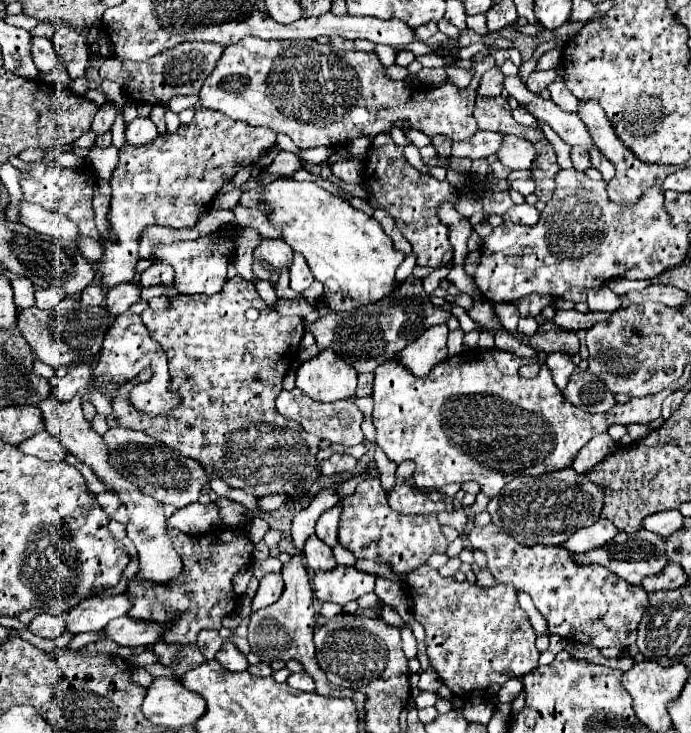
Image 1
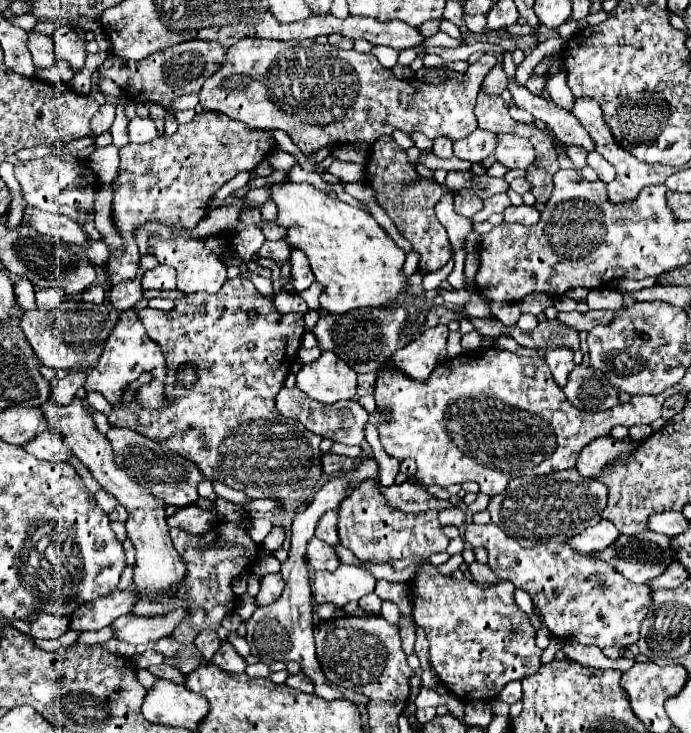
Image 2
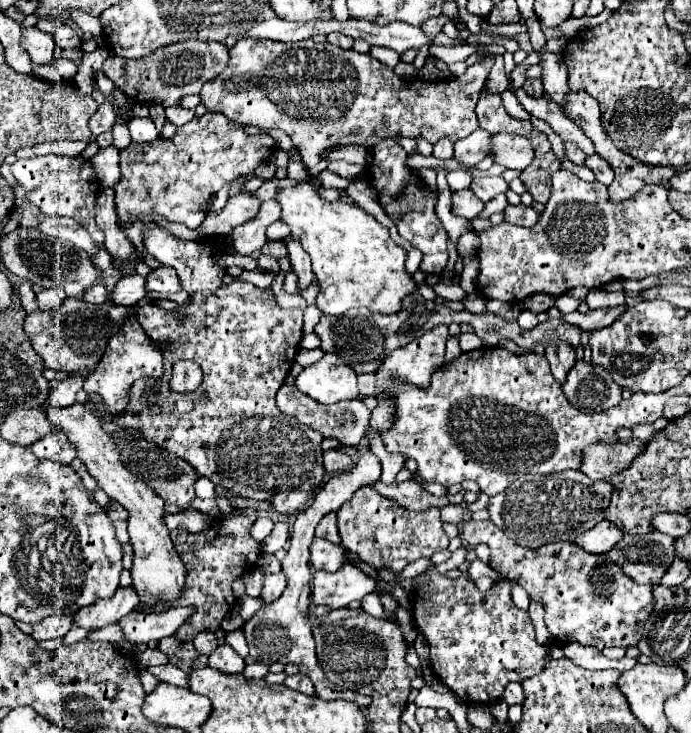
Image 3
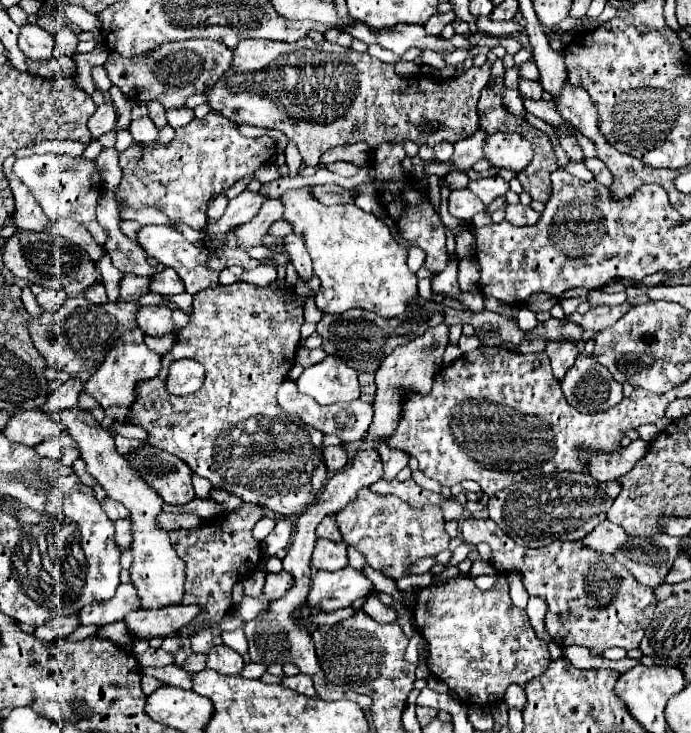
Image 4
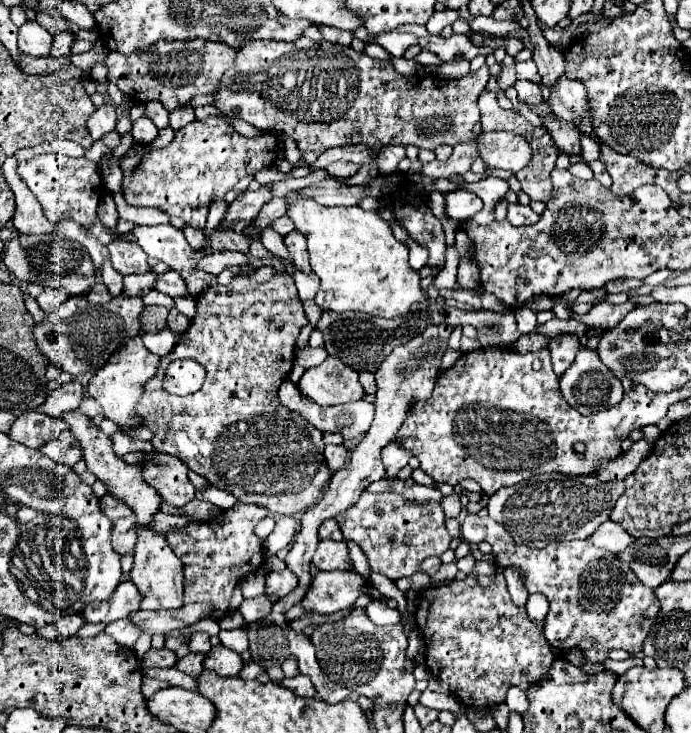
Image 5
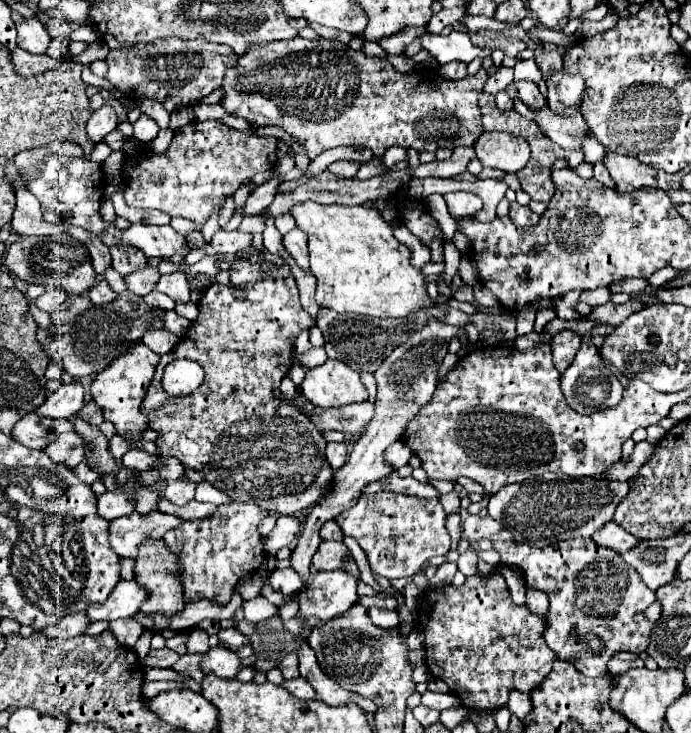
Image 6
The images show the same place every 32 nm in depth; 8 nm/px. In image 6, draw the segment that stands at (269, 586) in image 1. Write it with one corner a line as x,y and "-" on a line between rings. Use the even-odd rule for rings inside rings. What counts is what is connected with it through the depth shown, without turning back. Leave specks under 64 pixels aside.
284,568
284,570
274,570
270,574
270,586
276,592
282,592
284,596
294,594
296,590
300,590
300,576
296,576
296,572
292,572
292,568

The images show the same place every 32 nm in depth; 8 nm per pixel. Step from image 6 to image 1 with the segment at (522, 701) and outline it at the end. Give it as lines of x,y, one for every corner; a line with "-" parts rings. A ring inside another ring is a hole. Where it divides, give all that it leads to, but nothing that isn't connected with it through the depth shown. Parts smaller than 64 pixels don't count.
510,678
510,680
504,682
504,686
498,690
496,700
498,700
500,704
514,702
514,698
520,694
520,690
522,690
522,682
520,682
520,678

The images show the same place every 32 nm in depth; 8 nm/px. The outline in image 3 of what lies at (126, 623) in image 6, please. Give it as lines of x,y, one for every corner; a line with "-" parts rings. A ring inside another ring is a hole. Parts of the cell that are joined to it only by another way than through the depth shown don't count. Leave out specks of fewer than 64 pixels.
112,624
108,628
102,628
102,630
96,630
96,632
90,632
86,636
86,640
94,640
94,642
122,642
122,630
118,624

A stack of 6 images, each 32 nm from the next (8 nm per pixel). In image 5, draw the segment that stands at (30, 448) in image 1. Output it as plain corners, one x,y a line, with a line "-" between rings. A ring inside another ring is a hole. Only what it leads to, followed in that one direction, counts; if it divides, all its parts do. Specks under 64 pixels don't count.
64,430
54,440
48,440
44,446
38,448
38,452
44,456
50,456
54,462
60,462
66,466
74,466
82,458
80,444
74,440
74,436
68,430

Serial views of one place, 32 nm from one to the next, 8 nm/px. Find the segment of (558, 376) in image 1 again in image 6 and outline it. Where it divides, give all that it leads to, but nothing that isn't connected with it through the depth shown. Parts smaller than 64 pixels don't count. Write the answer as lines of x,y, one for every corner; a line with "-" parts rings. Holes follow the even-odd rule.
558,332
554,338
552,338
552,360
554,360
554,366
556,370
562,374
574,360
578,348
580,348
580,342
582,338
576,334
576,332

